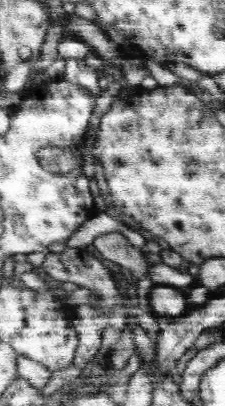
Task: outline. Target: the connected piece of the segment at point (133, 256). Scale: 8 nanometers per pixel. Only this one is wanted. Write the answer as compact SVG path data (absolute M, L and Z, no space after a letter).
M105 233L95 237L93 243L95 251L110 262L119 264L125 269L129 269L132 275L132 281L137 285L139 277L146 275L147 262L145 262L145 253L142 249L134 248L129 244L127 238L121 233Z

